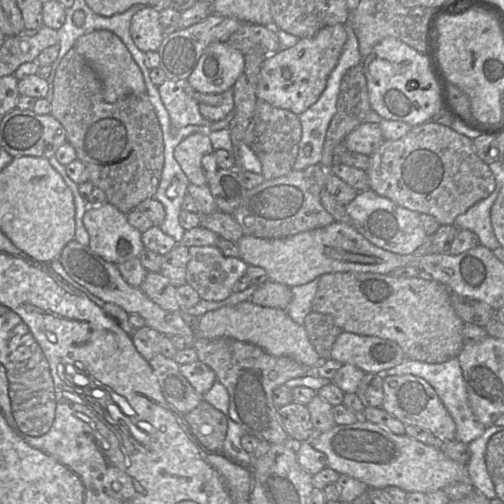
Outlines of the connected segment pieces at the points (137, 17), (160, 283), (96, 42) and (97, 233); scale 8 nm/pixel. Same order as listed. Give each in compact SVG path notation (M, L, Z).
M146 6L138 11L132 17L130 33L140 50L157 51L165 37L160 23L160 9Z
M147 272L139 288L162 309L171 312L181 311L177 299L176 287L160 272Z
M94 30L80 36L74 48L94 69L103 86L103 97L108 103L116 102L119 98L130 94L146 93L146 85L142 71L133 59L123 41L109 30Z
M110 203L88 206L83 224L89 234L89 247L102 259L121 264L139 258L144 249L142 232L131 226L125 213Z

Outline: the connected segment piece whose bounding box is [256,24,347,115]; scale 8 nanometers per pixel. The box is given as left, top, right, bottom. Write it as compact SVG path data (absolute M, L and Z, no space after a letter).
M343 24L325 26L311 37L300 38L294 46L279 49L267 56L259 73L257 98L297 115L302 114L323 93L328 76L337 65L346 40L347 32Z

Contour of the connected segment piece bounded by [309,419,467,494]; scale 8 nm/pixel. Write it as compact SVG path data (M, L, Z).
M360 419L353 424L335 425L324 433L315 433L309 440L310 444L327 457L327 467L360 480L369 488L383 489L396 486L408 492L423 492L425 494L442 490L445 486L458 481L467 480L466 464L461 464L448 458L440 449L426 445L406 434L394 434L378 424Z

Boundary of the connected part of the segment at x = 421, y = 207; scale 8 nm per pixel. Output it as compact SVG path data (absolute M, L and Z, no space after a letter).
M432 121L412 126L410 131L398 140L384 140L369 156L366 174L370 189L374 192L419 214L433 216L440 225L453 225L457 216L488 197L495 189L494 175L489 166L478 157L473 140L448 126Z

